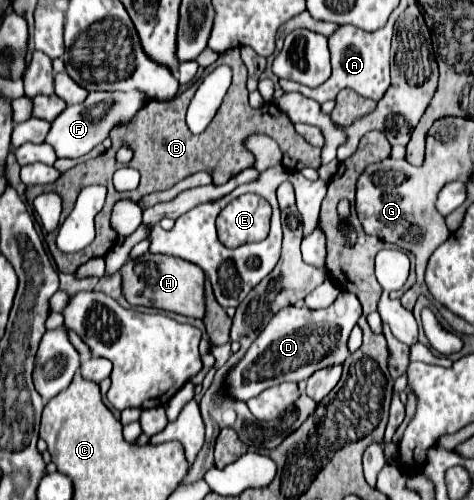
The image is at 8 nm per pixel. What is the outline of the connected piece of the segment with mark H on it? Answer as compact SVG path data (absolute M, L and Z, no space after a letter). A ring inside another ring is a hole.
M145 253L137 259L127 261L121 267L121 271L123 271L123 295L133 307L155 307L161 311L173 311L179 315L203 319L207 275L201 267L177 257Z

